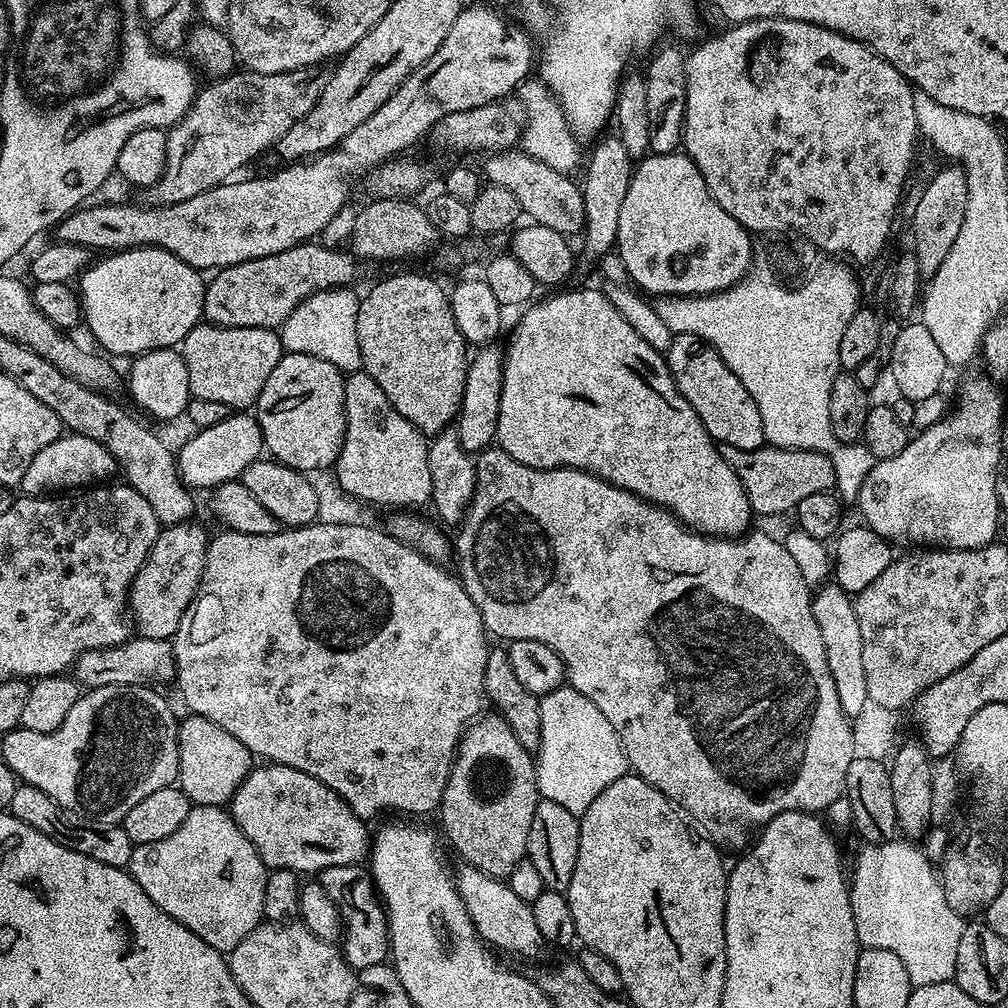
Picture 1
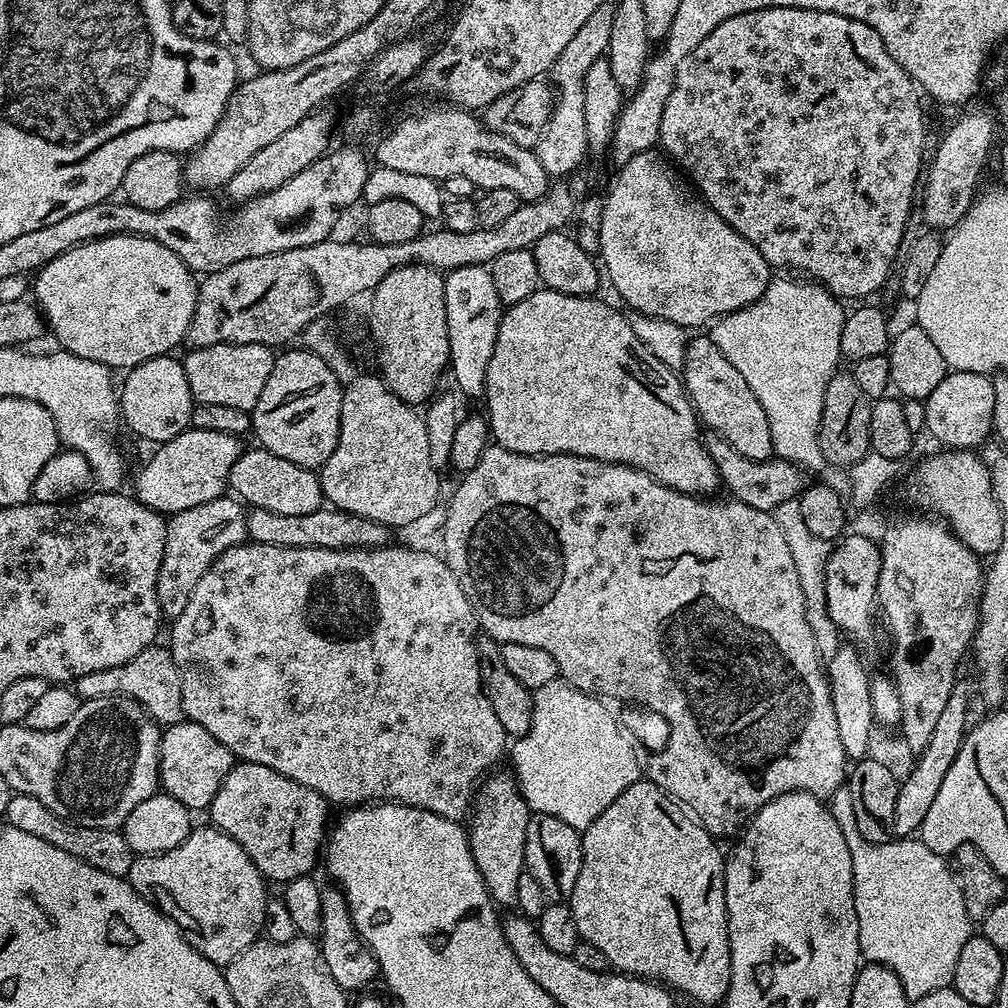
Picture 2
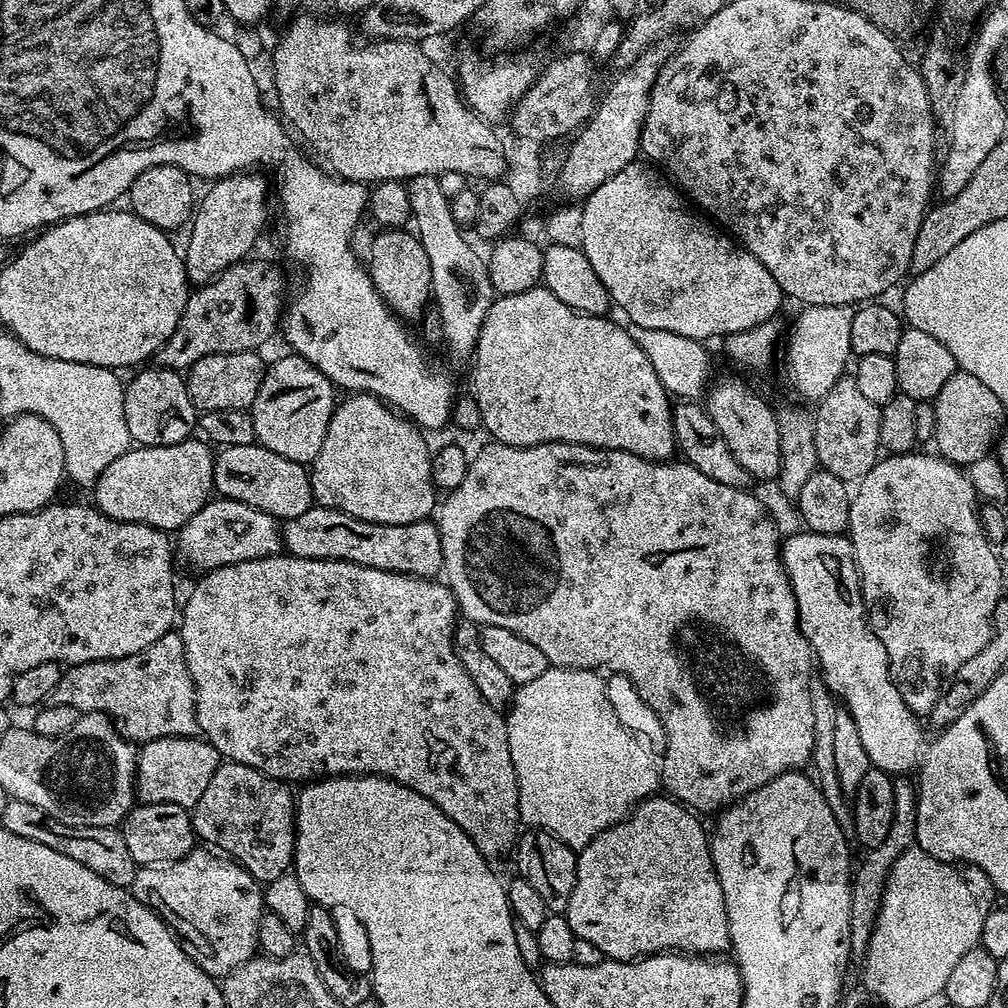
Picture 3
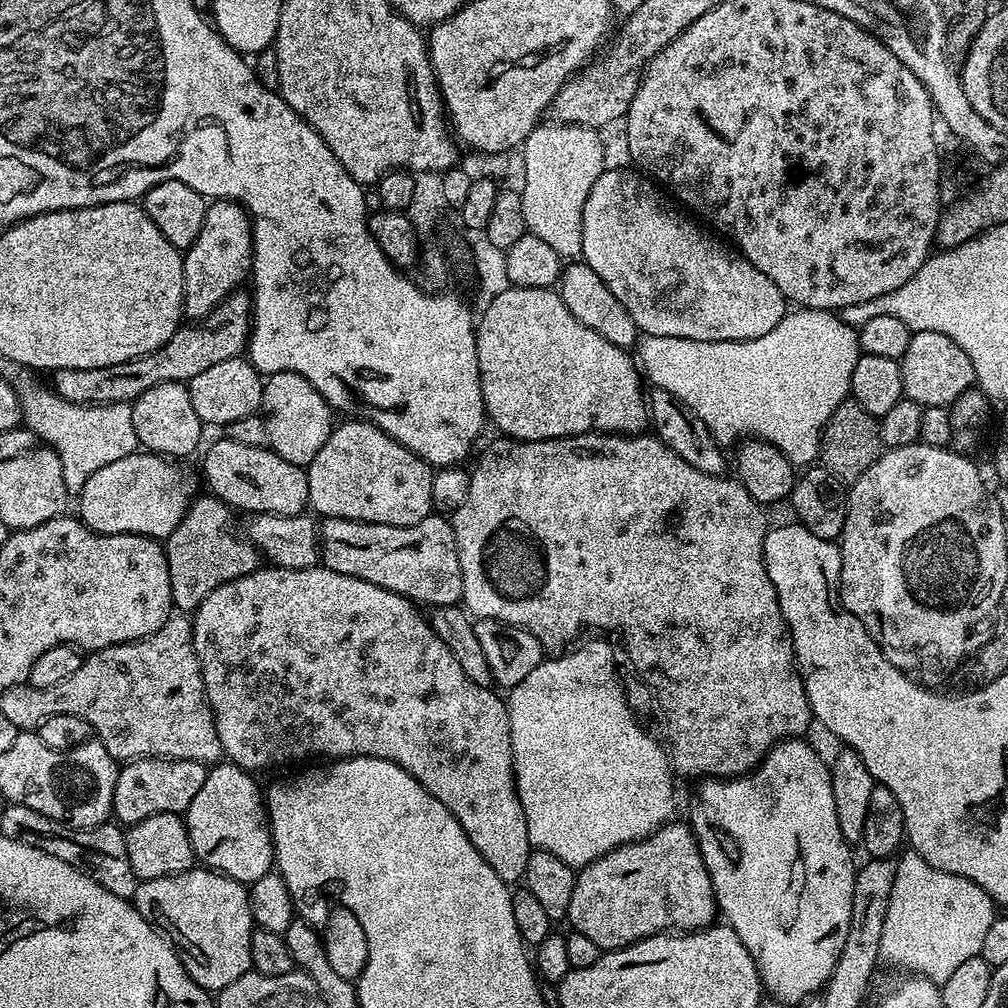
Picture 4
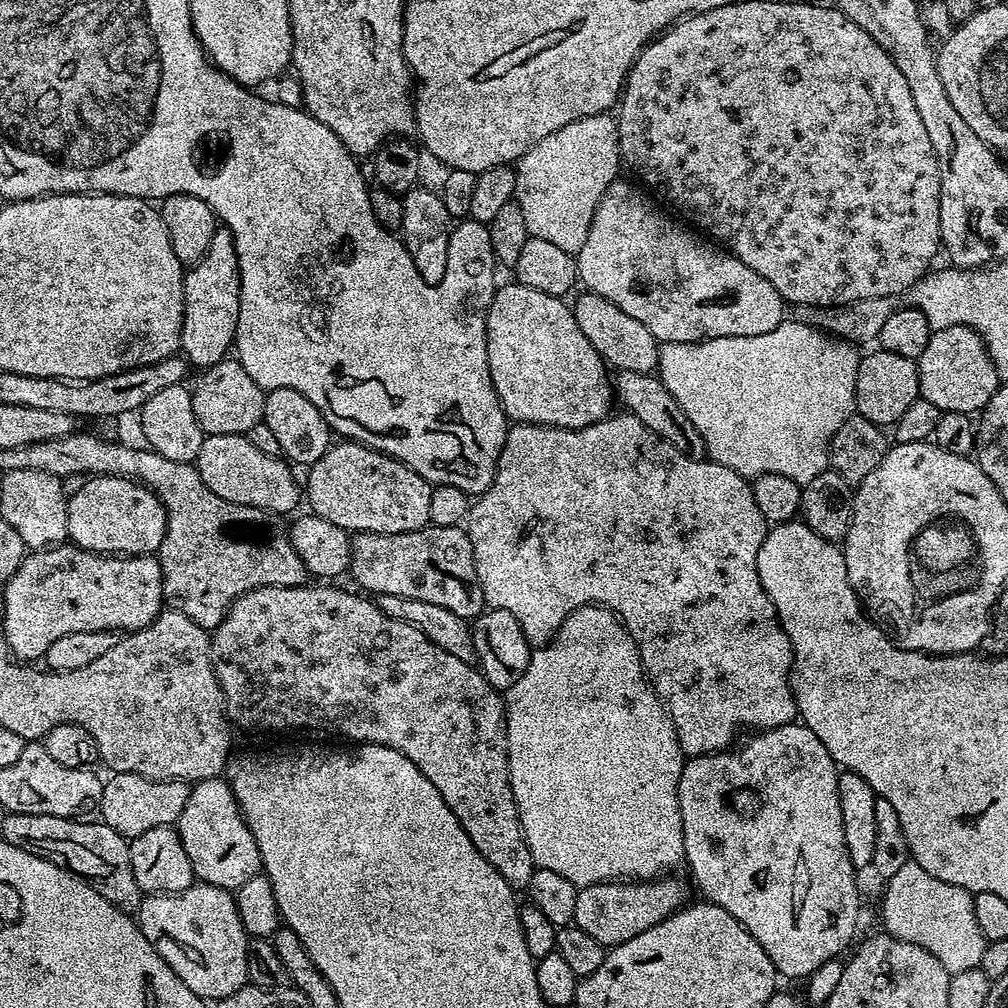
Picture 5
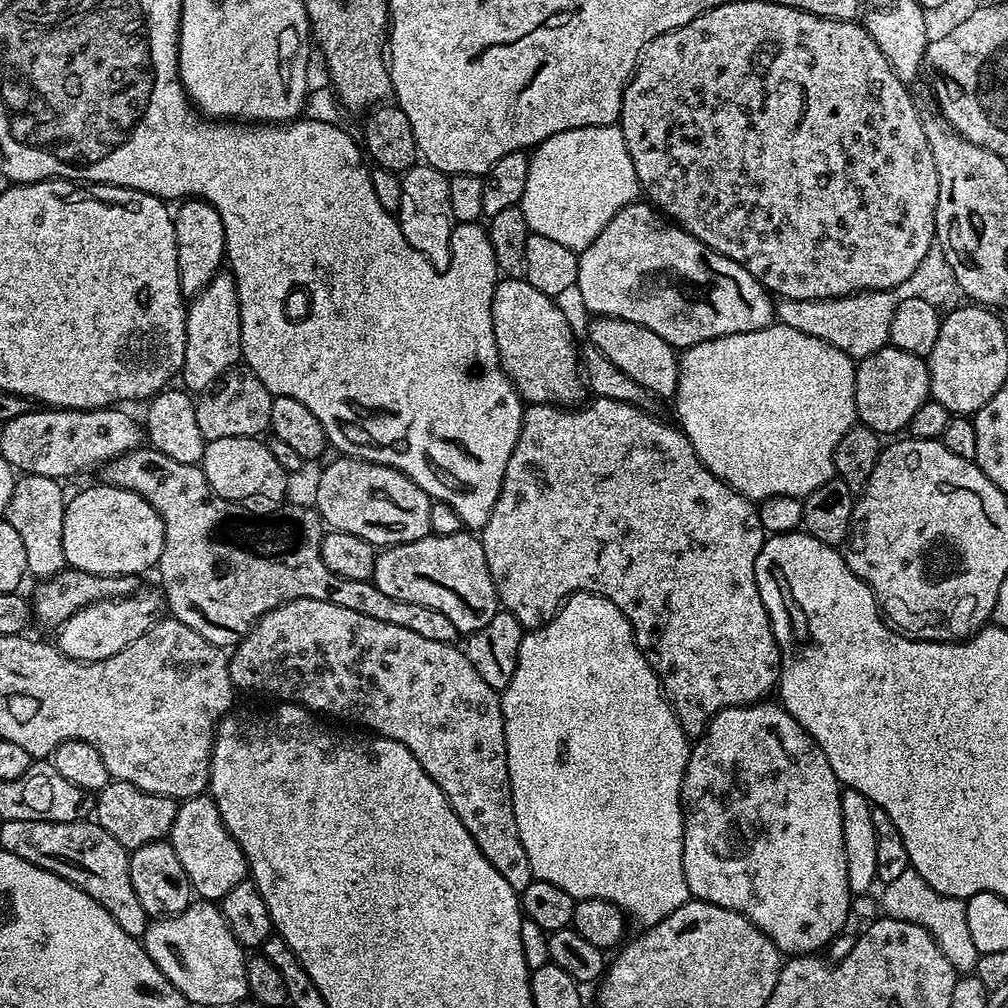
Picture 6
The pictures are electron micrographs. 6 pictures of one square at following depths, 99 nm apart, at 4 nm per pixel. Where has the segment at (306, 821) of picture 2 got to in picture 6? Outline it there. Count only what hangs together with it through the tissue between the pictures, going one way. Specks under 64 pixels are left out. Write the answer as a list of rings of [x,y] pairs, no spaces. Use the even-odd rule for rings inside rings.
[[[211,795],[192,796],[177,807],[170,843],[174,854],[178,854],[178,862],[182,862],[182,870],[186,870],[193,893],[201,901],[219,902],[227,892],[234,890],[234,886],[238,886],[238,882],[249,879],[246,858],[220,820],[220,811]]]

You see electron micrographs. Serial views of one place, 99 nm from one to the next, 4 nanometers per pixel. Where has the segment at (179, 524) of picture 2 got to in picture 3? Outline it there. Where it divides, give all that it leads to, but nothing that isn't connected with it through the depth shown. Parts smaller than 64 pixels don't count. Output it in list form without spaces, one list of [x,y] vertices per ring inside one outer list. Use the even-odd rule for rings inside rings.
[[[209,499],[208,503],[178,529],[174,540],[174,556],[196,574],[203,574],[214,568],[221,568],[234,562],[246,562],[254,558],[277,555],[282,548],[282,524],[276,517],[246,506],[246,502]]]

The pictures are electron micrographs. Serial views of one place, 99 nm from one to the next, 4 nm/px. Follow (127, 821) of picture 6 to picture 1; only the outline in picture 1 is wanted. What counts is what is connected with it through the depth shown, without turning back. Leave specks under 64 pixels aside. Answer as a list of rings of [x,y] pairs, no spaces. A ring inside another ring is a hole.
[[[185,715],[178,724],[178,786],[193,805],[224,806],[254,767],[254,757],[234,734],[214,726],[210,718]]]

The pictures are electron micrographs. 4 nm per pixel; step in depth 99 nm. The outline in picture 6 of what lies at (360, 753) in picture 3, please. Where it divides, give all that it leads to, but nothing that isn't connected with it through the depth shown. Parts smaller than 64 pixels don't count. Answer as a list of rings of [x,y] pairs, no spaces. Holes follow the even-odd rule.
[[[298,598],[270,610],[265,616],[256,621],[250,634],[239,644],[235,645],[228,661],[230,678],[233,689],[244,692],[265,692],[268,696],[273,696],[276,702],[287,702],[289,704],[300,704],[313,714],[329,712],[332,716],[341,716],[344,720],[349,720],[352,724],[361,724],[364,730],[369,733],[385,736],[394,742],[402,742],[414,758],[426,770],[426,774],[446,794],[450,806],[458,814],[462,826],[474,838],[485,858],[510,882],[510,886],[517,894],[524,892],[526,886],[530,886],[533,874],[530,870],[530,858],[526,858],[526,850],[518,838],[518,822],[514,818],[514,806],[512,805],[512,787],[508,781],[508,759],[506,758],[506,734],[504,733],[504,715],[500,705],[501,693],[497,689],[486,686],[486,681],[470,666],[470,658],[467,651],[461,650],[456,644],[439,644],[430,642],[430,638],[422,638],[422,634],[414,634],[414,630],[406,630],[406,626],[390,626],[390,622],[378,622],[378,618],[366,618],[366,614],[357,614],[354,610],[346,610],[346,606],[334,606],[334,602],[318,602],[318,598]]]

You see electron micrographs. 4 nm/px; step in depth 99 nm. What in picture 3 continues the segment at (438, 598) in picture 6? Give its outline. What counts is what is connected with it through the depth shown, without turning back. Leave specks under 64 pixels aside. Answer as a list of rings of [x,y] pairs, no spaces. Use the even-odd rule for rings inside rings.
[[[319,506],[308,508],[306,514],[298,514],[298,518],[283,521],[282,548],[287,555],[298,558],[345,560],[411,576],[432,578],[444,566],[440,530],[431,519],[413,524],[379,524]]]

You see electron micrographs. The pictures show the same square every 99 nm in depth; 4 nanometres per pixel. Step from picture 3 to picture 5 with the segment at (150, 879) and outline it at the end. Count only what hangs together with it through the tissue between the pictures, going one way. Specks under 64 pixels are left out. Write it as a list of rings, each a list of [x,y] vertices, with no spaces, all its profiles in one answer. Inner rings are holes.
[[[193,882],[181,892],[148,894],[141,899],[134,919],[170,970],[174,970],[174,974],[178,974],[178,978],[182,978],[182,982],[186,982],[186,986],[190,986],[190,990],[194,990],[194,994],[204,1001],[221,1000],[249,983],[246,954],[250,937],[240,921],[235,895],[229,889]]]

